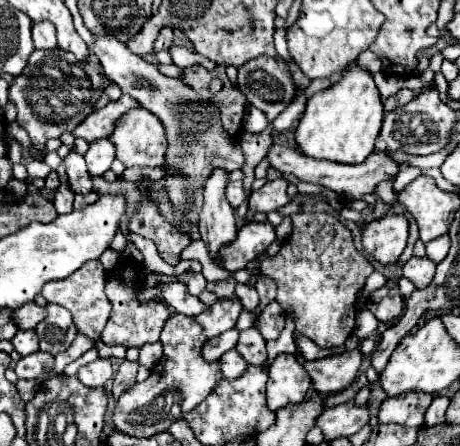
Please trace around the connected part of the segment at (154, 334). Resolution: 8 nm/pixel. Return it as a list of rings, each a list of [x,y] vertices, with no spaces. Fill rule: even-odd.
[[[121,258],[121,268],[117,272],[113,272],[105,284],[105,294],[113,306],[109,322],[105,326],[105,330],[101,332],[101,340],[109,346],[113,344],[123,344],[123,346],[135,346],[141,348],[147,342],[157,342],[159,334],[165,326],[165,322],[171,316],[171,310],[165,304],[157,304],[157,302],[147,302],[141,304],[139,296],[137,296],[137,282],[139,278],[133,274],[133,260],[129,258]],[[125,282],[125,284],[123,284]]]

